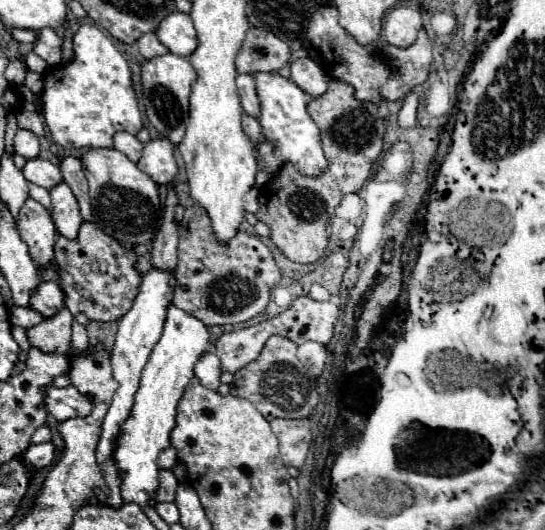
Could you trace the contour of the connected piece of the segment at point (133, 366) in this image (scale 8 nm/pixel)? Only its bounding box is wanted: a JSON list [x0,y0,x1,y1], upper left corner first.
[95,269,175,509]

